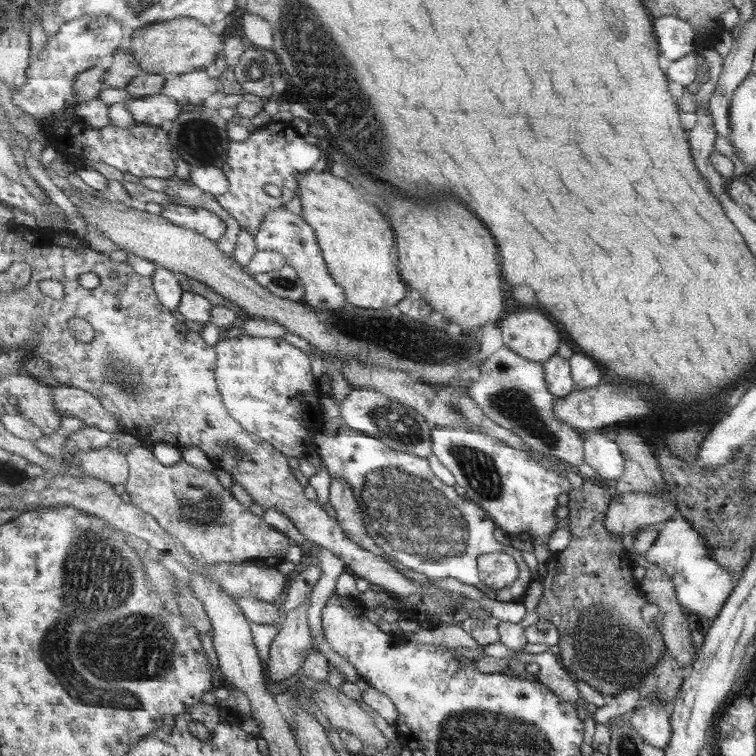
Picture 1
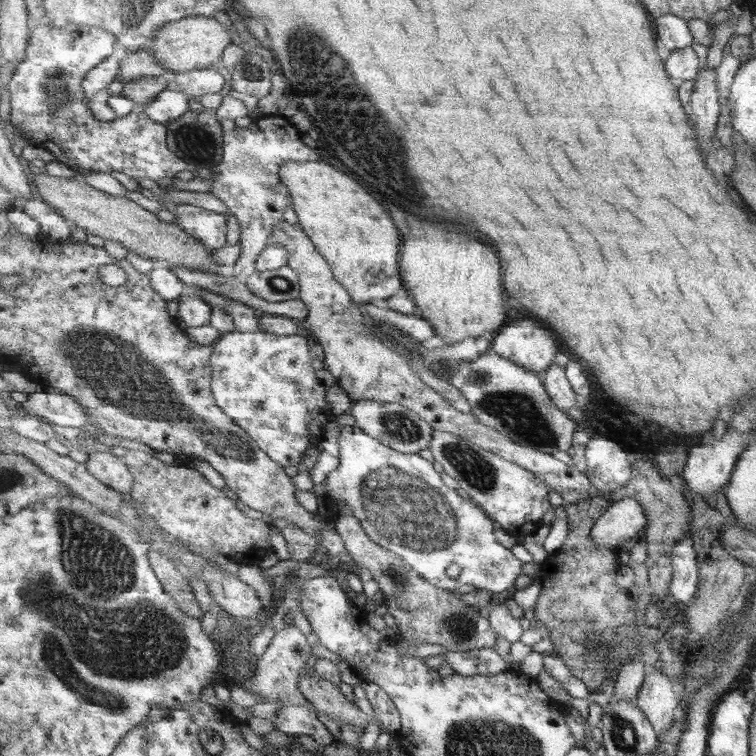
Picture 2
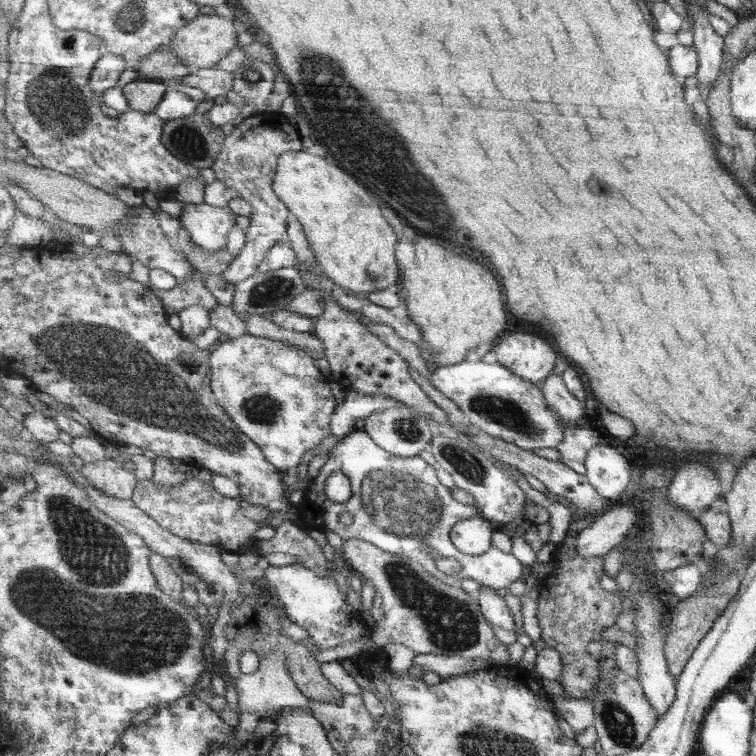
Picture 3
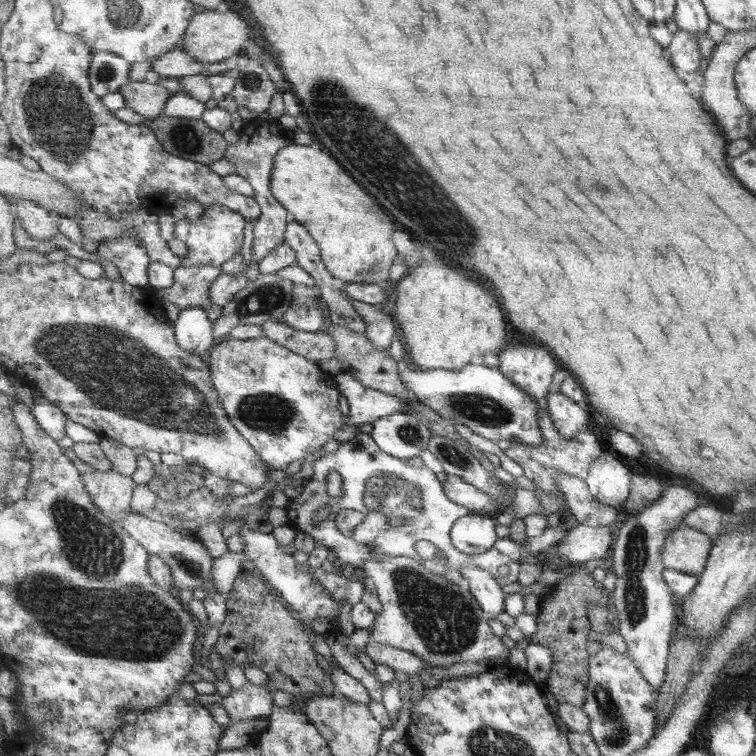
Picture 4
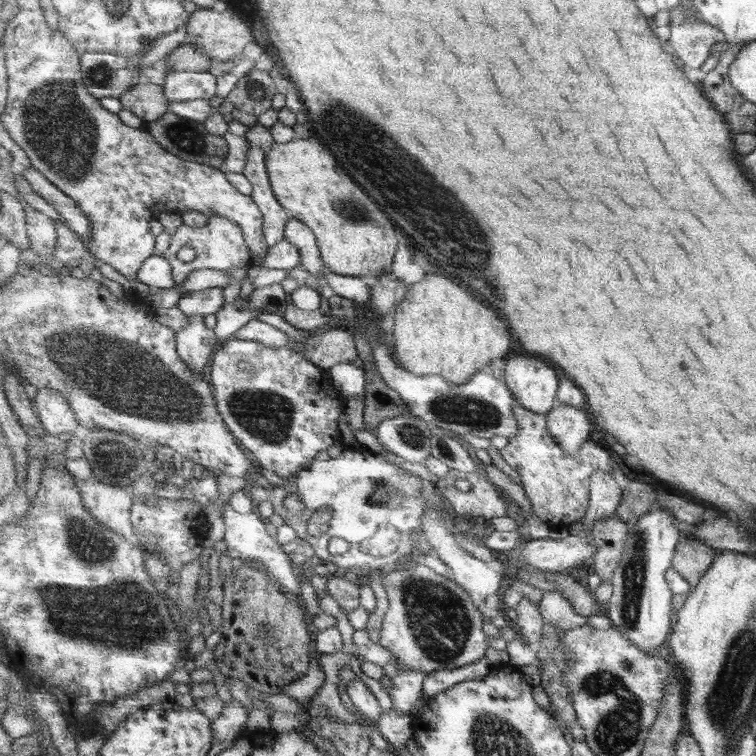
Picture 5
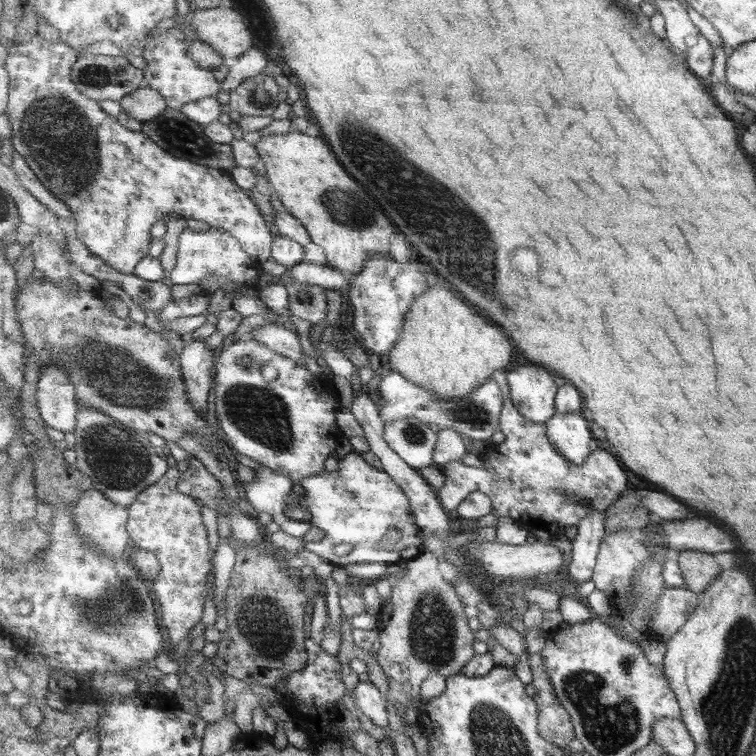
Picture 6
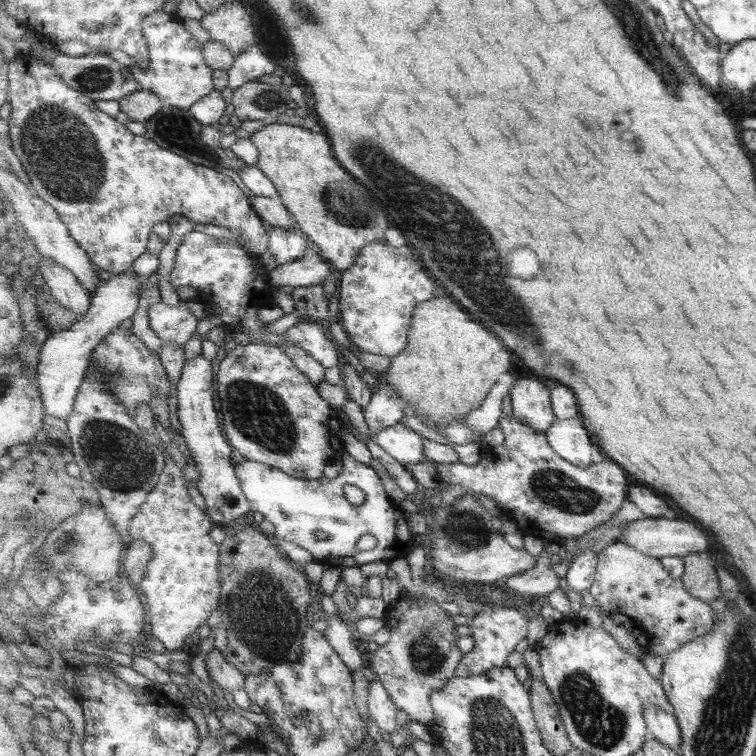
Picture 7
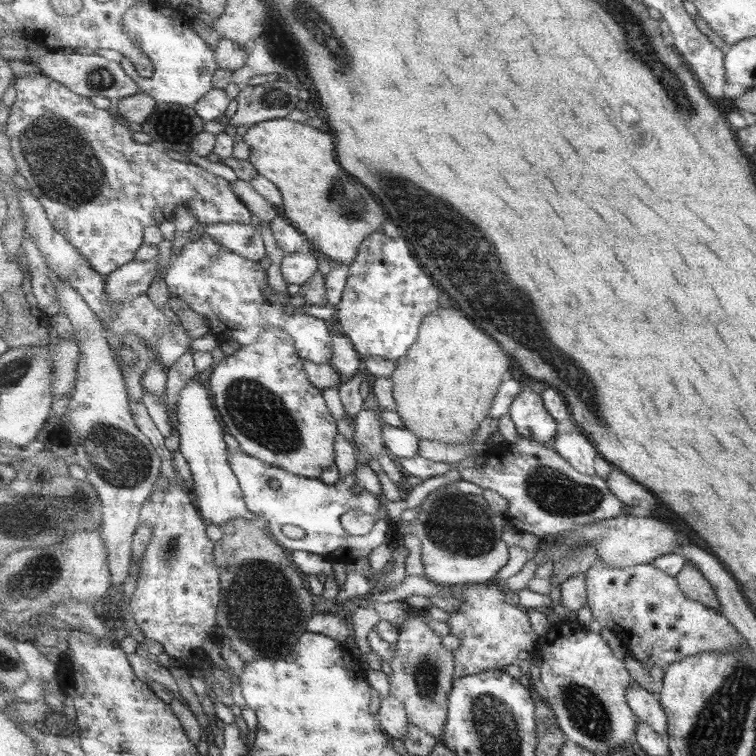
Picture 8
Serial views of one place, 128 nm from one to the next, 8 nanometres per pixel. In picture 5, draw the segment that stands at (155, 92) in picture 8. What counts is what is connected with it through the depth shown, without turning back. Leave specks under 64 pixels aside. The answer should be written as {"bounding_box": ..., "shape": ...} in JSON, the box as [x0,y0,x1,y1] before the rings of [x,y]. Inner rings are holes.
{"bounding_box":[162,69,218,101],"shape":[[[166,69],[162,88],[173,101],[211,100],[218,96],[218,78],[209,72],[178,72]]]}

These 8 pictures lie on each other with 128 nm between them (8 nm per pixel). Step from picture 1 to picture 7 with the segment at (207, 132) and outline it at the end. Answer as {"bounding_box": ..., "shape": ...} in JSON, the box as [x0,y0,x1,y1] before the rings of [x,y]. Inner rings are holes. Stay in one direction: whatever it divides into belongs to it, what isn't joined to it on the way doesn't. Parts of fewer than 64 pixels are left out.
{"bounding_box":[147,106,249,172],"shape":[[[164,106],[163,112],[158,112],[153,120],[147,122],[147,136],[151,140],[155,140],[161,148],[171,150],[180,156],[185,156],[191,162],[209,166],[211,168],[225,167],[233,171],[239,172],[245,167],[249,167],[241,158],[238,158],[230,149],[221,148],[221,146],[208,146],[201,139],[201,133],[204,124],[199,122],[197,118],[191,114],[191,110],[187,108],[177,108],[175,106]]]}

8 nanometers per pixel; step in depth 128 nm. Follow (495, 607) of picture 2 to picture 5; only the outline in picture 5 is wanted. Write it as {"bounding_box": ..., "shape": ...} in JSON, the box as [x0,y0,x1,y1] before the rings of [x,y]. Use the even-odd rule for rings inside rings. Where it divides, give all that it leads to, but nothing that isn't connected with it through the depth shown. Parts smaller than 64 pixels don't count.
{"bounding_box":[423,510,508,601],"shape":[[[427,510],[426,518],[424,519],[423,532],[427,535],[428,542],[431,543],[433,551],[437,553],[437,557],[439,557],[443,563],[449,568],[457,565],[455,570],[453,570],[453,572],[457,572],[454,581],[464,587],[476,600],[486,601],[487,599],[490,599],[491,596],[495,596],[504,585],[507,585],[508,580],[505,580],[501,575],[501,572],[497,572],[487,563],[482,562],[480,559],[476,559],[470,553],[461,549],[461,537],[453,536],[453,532],[446,528],[439,511]],[[460,560],[462,560],[462,562],[460,562],[461,564],[458,564]]]}

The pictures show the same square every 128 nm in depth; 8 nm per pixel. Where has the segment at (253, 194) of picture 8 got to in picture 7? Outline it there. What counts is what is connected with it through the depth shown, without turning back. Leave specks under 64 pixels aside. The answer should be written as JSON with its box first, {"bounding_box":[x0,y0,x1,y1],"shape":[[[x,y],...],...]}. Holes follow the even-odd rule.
{"bounding_box":[250,195,301,231],"shape":[[[254,195],[250,199],[254,209],[263,217],[264,222],[272,227],[287,228],[287,230],[301,231],[297,219],[291,211],[278,199],[268,196]]]}

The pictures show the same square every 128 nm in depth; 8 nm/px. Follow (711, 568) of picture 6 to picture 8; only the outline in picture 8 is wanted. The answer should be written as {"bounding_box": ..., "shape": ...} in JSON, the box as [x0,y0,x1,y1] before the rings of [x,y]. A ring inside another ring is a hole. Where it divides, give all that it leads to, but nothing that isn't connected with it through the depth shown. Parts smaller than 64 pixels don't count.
{"bounding_box":[676,563,723,613],"shape":[[[688,563],[676,577],[682,591],[691,600],[699,601],[701,604],[723,613],[723,606],[718,593],[713,588],[711,581],[695,564]]]}

